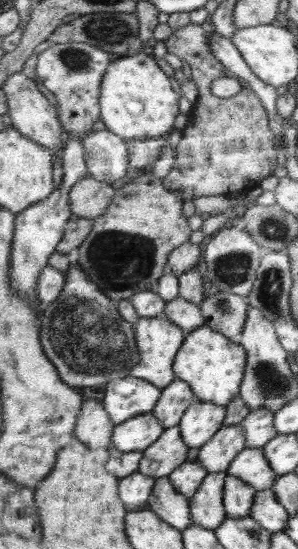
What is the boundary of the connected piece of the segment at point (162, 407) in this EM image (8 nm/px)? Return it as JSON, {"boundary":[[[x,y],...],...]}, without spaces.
{"boundary":[[[176,379],[167,387],[161,388],[161,395],[151,414],[166,428],[176,427],[188,406],[200,400],[195,391],[184,380]]]}

